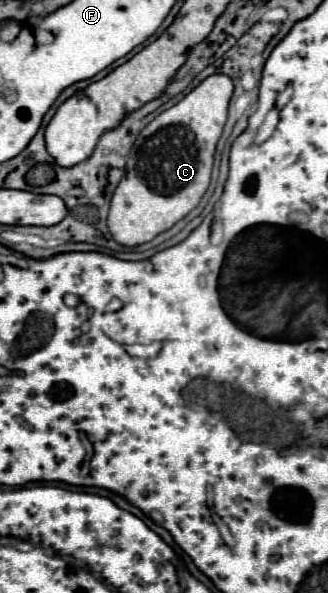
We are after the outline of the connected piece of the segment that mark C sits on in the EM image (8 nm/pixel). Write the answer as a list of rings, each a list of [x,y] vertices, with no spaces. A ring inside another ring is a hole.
[[[207,76],[207,80],[203,80],[197,88],[193,88],[181,102],[155,116],[145,126],[145,130],[141,130],[127,158],[127,172],[119,182],[119,188],[115,190],[115,196],[111,198],[111,206],[109,206],[107,226],[115,242],[123,246],[137,246],[149,242],[157,234],[177,224],[199,204],[201,196],[209,188],[213,154],[227,120],[227,106],[231,94],[233,94],[233,80],[229,76]]]

